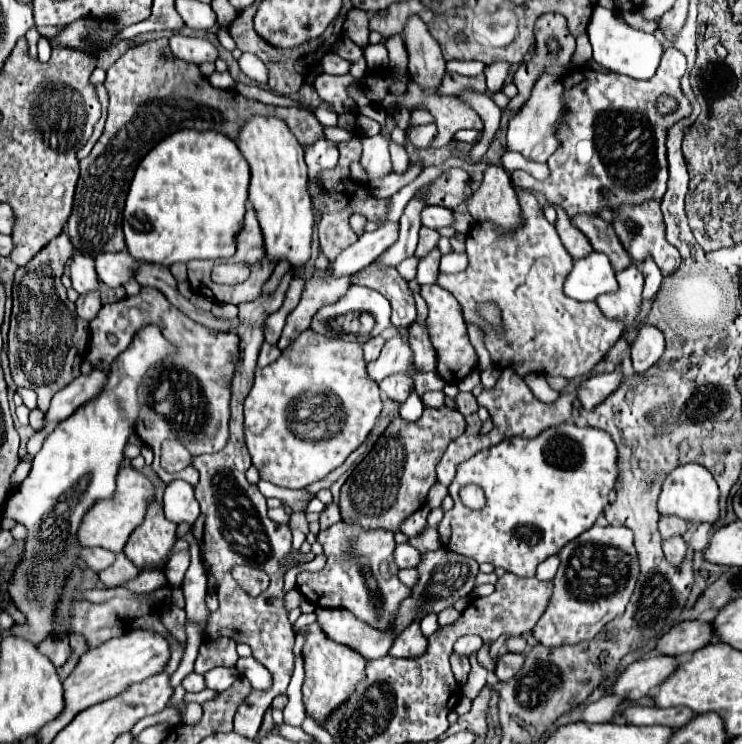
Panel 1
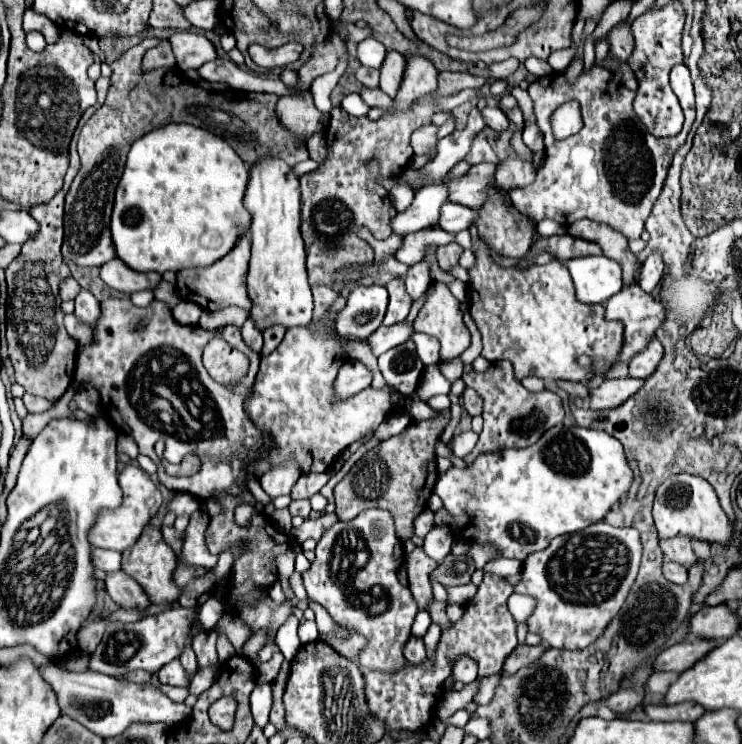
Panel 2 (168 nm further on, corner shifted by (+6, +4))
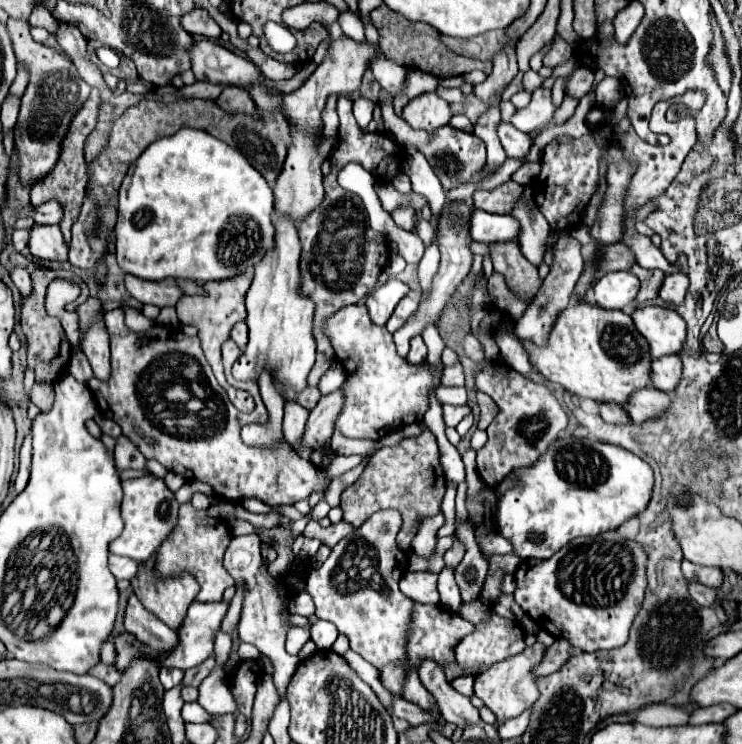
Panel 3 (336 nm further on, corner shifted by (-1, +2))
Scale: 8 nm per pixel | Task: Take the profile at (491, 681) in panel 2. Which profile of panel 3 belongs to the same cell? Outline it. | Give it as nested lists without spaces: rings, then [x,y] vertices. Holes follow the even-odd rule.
[[[535,643],[533,647],[525,649],[523,653],[515,655],[515,657],[507,657],[507,661],[499,661],[499,665],[491,665],[491,669],[487,669],[475,677],[475,695],[479,699],[483,699],[485,705],[495,713],[497,727],[503,721],[519,717],[525,709],[529,709],[539,699],[537,677],[533,675],[533,667],[539,665],[539,659],[543,659],[545,649],[547,649],[545,645]]]

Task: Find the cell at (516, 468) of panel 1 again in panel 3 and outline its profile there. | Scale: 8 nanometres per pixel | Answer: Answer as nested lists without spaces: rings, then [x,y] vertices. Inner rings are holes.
[[[575,437],[559,439],[531,467],[515,469],[515,475],[519,477],[517,485],[499,495],[497,501],[497,531],[513,543],[521,559],[549,559],[575,537],[595,537],[617,529],[627,519],[645,511],[655,483],[653,469],[631,451],[609,443],[587,443]]]

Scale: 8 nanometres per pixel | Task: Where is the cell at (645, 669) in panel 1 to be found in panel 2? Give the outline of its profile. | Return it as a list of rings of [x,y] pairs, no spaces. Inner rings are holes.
[[[688,639],[686,643],[676,643],[664,649],[652,663],[654,671],[684,671],[692,667],[700,657],[704,657],[714,647],[712,641],[706,639]]]

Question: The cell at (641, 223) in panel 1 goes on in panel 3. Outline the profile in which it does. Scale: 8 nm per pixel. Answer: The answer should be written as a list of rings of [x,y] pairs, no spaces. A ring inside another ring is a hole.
[[[677,273],[677,275],[667,275],[665,281],[663,281],[663,287],[659,291],[659,297],[671,305],[681,305],[683,299],[685,299],[685,293],[687,293],[687,287],[689,287],[689,279],[687,275],[683,273]]]

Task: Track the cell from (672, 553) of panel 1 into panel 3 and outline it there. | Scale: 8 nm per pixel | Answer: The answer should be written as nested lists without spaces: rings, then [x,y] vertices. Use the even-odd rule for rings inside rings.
[[[689,583],[689,593],[691,597],[703,605],[703,607],[711,607],[715,601],[717,601],[717,593],[715,589],[709,589],[705,585],[699,585],[699,583]]]

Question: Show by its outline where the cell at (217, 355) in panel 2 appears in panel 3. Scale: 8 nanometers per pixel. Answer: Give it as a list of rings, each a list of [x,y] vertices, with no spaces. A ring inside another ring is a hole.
[[[245,273],[245,275],[239,275],[239,277],[233,277],[229,281],[209,281],[209,283],[201,283],[207,291],[205,297],[189,297],[185,295],[179,303],[177,303],[177,317],[181,323],[185,325],[193,325],[197,327],[197,337],[201,341],[201,347],[203,347],[203,353],[215,373],[215,379],[219,381],[219,385],[227,391],[227,397],[229,401],[243,413],[251,413],[255,403],[251,399],[249,393],[245,391],[239,391],[235,387],[231,387],[223,375],[223,363],[221,363],[221,345],[225,339],[229,339],[229,333],[233,329],[233,325],[237,321],[245,321],[247,317],[247,311],[245,311],[245,293],[251,285],[251,273]]]

